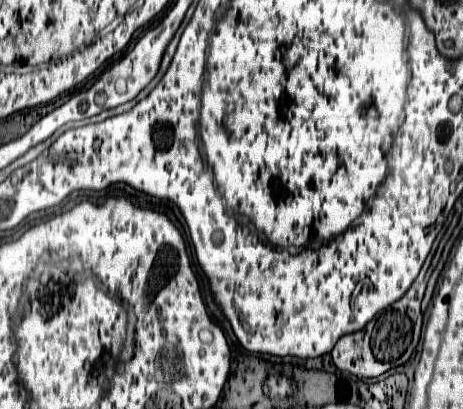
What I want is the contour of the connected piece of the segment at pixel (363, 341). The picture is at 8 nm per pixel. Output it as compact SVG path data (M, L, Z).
M365 331L357 335L345 335L345 339L341 339L341 343L337 343L337 347L331 351L331 357L337 369L349 371L357 377L379 377L391 369L385 365L375 367L375 361L379 359L375 359L369 335Z

